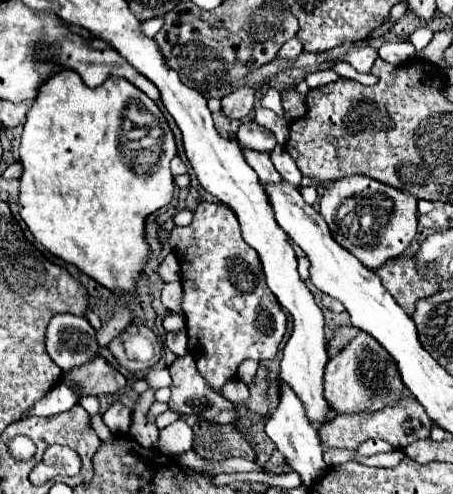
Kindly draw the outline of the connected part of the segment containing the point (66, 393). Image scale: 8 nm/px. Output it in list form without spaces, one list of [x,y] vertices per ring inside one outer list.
[[[57,384],[53,386],[41,400],[37,400],[33,404],[31,410],[27,410],[25,414],[21,414],[21,418],[29,418],[29,416],[51,416],[51,414],[59,414],[63,410],[69,410],[73,404],[77,404],[77,396],[73,394],[73,390],[65,384]]]

